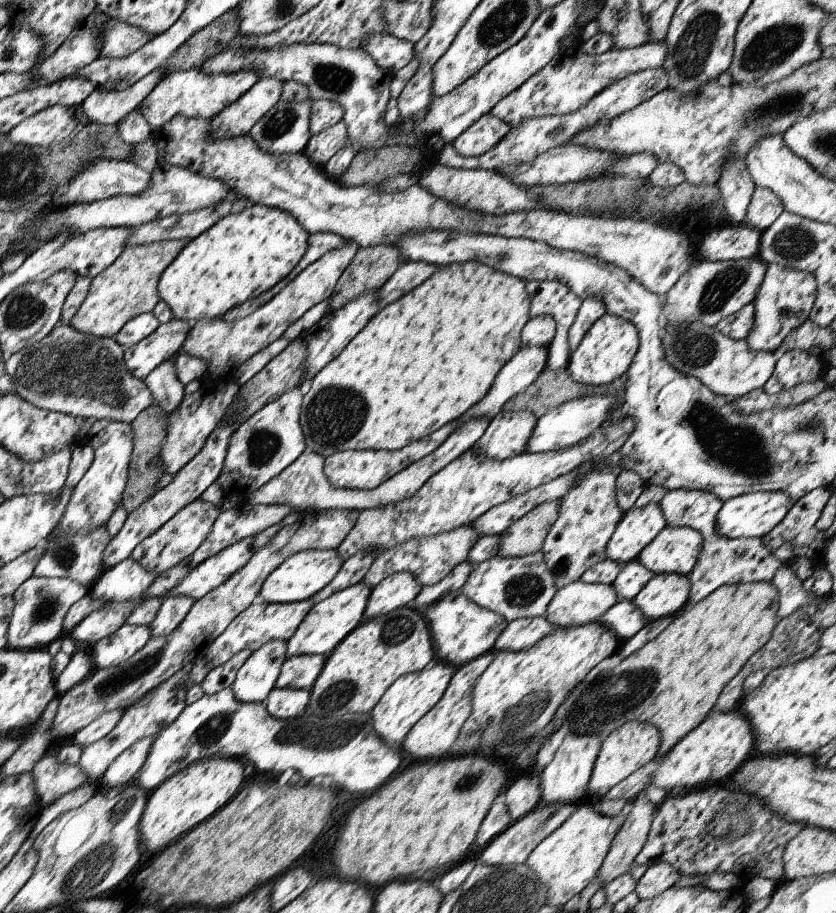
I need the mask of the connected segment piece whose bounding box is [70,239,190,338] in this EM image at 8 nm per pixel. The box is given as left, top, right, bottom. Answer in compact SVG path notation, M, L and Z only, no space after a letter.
M172 239L128 245L116 261L91 280L89 293L71 318L70 325L86 335L114 338L131 318L142 313L152 313L161 299L157 289L160 275L188 242L188 239Z

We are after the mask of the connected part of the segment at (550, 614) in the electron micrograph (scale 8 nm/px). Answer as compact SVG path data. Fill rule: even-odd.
M574 581L555 592L547 606L545 617L557 627L577 627L586 623L598 622L601 616L620 601L612 585Z

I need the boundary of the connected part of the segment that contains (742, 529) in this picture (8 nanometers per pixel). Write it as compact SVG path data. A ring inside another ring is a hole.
M758 491L755 493L746 493L728 501L724 501L717 516L717 529L721 535L731 539L740 537L763 538L777 524L780 524L788 511L793 507L793 502L786 493L782 491Z

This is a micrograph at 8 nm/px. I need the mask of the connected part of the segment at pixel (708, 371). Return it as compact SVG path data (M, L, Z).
M696 320L677 325L663 323L662 331L661 341L667 363L681 373L698 378L714 394L734 399L763 387L772 376L779 357L776 353L752 350L746 339L731 339L718 332L715 327Z

